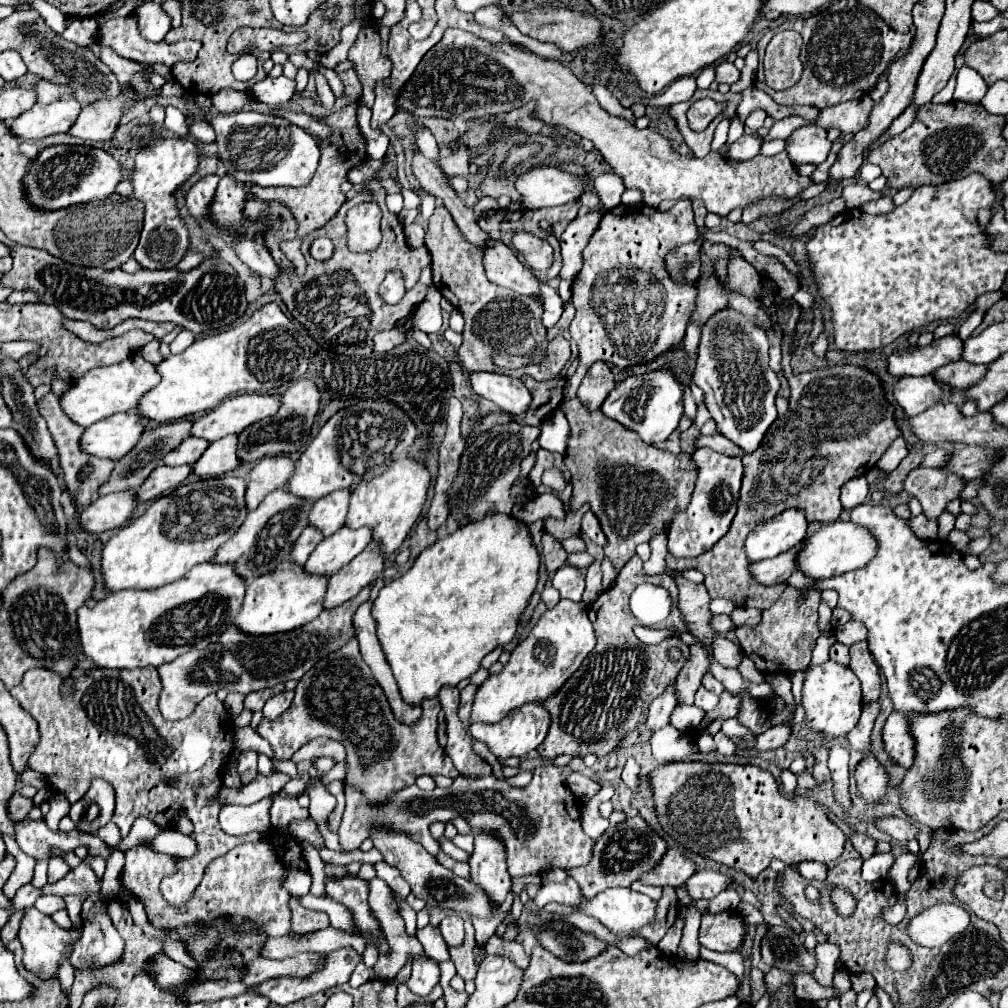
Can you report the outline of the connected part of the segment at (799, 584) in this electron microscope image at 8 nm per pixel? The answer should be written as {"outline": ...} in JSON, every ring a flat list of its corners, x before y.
{"outline":[[796,571,788,580,786,581,788,586,794,586,797,588,804,588,810,585,814,585,819,580,806,577,802,572]]}

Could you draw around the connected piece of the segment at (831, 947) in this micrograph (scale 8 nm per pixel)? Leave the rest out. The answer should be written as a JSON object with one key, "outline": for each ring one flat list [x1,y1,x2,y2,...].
{"outline":[[818,944,814,950,816,956,816,968,812,970,812,978,820,982,820,986,830,986,836,970,838,960,838,946,836,944]]}

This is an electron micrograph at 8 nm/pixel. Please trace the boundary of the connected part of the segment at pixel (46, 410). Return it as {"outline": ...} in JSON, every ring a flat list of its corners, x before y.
{"outline":[[52,392,38,402,38,410,44,416,44,420,48,422,50,434,52,434,56,450,58,450,58,460,60,460,60,470,62,470,62,480,66,484,66,492,74,498,74,502,78,506,78,514,80,514,98,496,100,484,104,484,104,480,110,478,114,462,108,458,88,456,88,452,84,452,80,448,80,436,84,434,84,428,72,424,72,420,68,420,64,416,64,412,60,412,60,400]]}

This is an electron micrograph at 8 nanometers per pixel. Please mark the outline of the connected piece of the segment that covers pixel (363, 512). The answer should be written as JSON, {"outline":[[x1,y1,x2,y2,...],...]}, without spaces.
{"outline":[[410,456,394,460,384,474,354,488,346,526,350,528,370,526,374,532,372,538,382,544,386,554,392,554,402,546,406,534,418,520,422,506,426,502,428,486,430,486,430,470,424,460,412,460]]}

